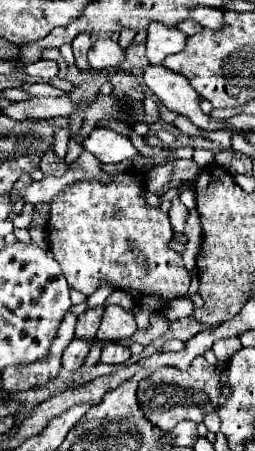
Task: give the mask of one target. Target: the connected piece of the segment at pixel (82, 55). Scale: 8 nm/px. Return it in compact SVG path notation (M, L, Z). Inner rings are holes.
M80 33L80 35L72 41L76 65L78 65L80 69L90 69L90 67L88 67L88 59L86 59L90 45L92 45L92 41L90 41L90 35L88 35L88 33Z

